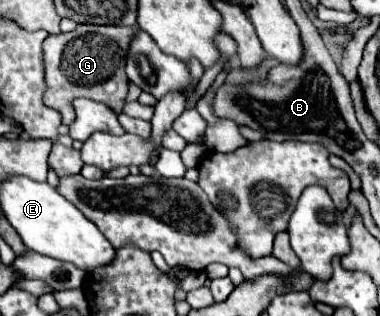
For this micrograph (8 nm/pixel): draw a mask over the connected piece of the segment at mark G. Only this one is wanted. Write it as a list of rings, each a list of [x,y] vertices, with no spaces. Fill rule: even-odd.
[[[78,24],[72,32],[50,34],[44,40],[44,64],[46,64],[46,82],[48,92],[44,102],[50,108],[62,112],[62,124],[70,126],[74,118],[72,102],[76,98],[90,98],[104,102],[116,114],[122,112],[128,94],[128,76],[124,74],[124,62],[128,54],[128,42],[138,28],[126,26],[96,26],[96,24]]]

